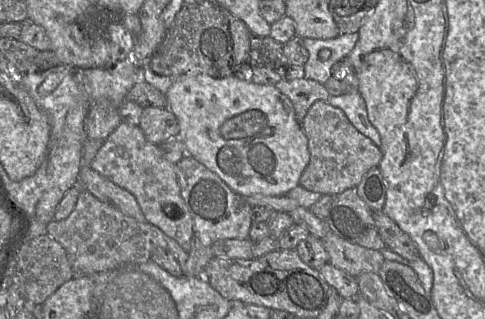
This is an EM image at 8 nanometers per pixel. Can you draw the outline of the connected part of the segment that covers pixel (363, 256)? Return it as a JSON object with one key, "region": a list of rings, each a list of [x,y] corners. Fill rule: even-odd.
{"region":[[[333,232],[328,233],[322,241],[329,256],[329,263],[355,278],[368,272],[378,274],[385,261],[379,250],[350,243]]]}

